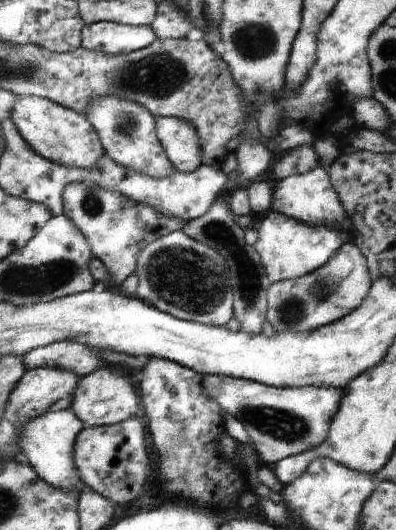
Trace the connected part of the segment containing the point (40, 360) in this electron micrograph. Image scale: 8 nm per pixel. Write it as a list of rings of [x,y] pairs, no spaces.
[[[54,342],[24,355],[24,366],[27,369],[44,368],[44,366],[60,368],[74,372],[80,379],[88,377],[101,365],[101,354],[98,354],[98,350],[82,346],[77,342]]]

